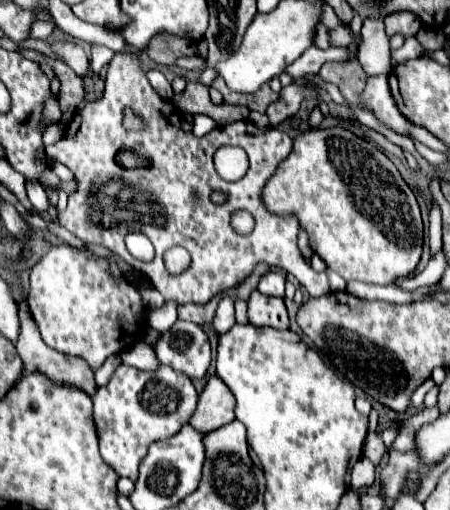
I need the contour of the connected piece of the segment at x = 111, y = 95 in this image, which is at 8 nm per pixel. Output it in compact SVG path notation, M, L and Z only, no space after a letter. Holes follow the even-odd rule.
M127 43L123 51L115 53L107 69L103 97L85 103L67 123L63 139L45 147L45 153L67 165L79 183L79 189L69 197L67 209L57 213L59 225L85 243L103 245L115 251L135 271L147 275L165 301L173 299L179 305L209 303L215 295L247 279L257 263L285 269L307 289L309 297L327 295L331 291L327 273L317 275L311 265L305 263L297 247L297 217L293 213L271 213L261 201L265 183L271 179L277 165L291 153L293 139L279 129L265 133L253 127L251 135L245 121L213 129L201 139L193 133L183 133L175 121L171 127L169 119L177 119L177 113L173 105L163 101L149 85L139 57L141 51L137 51L137 47ZM127 105L135 115L145 119L143 129L133 131L123 127L123 107ZM223 145L241 147L249 155L249 171L235 183L221 179L213 165L213 155ZM123 149L147 159L147 167L121 167L115 157ZM207 189L227 193L227 205L215 207L209 201ZM233 211L247 211L253 215L255 229L249 235L233 231ZM131 231L145 233L155 245L155 259L151 263L143 263L127 251L123 239ZM175 245L181 245L191 253L191 267L185 273L171 277L163 265L163 253Z

